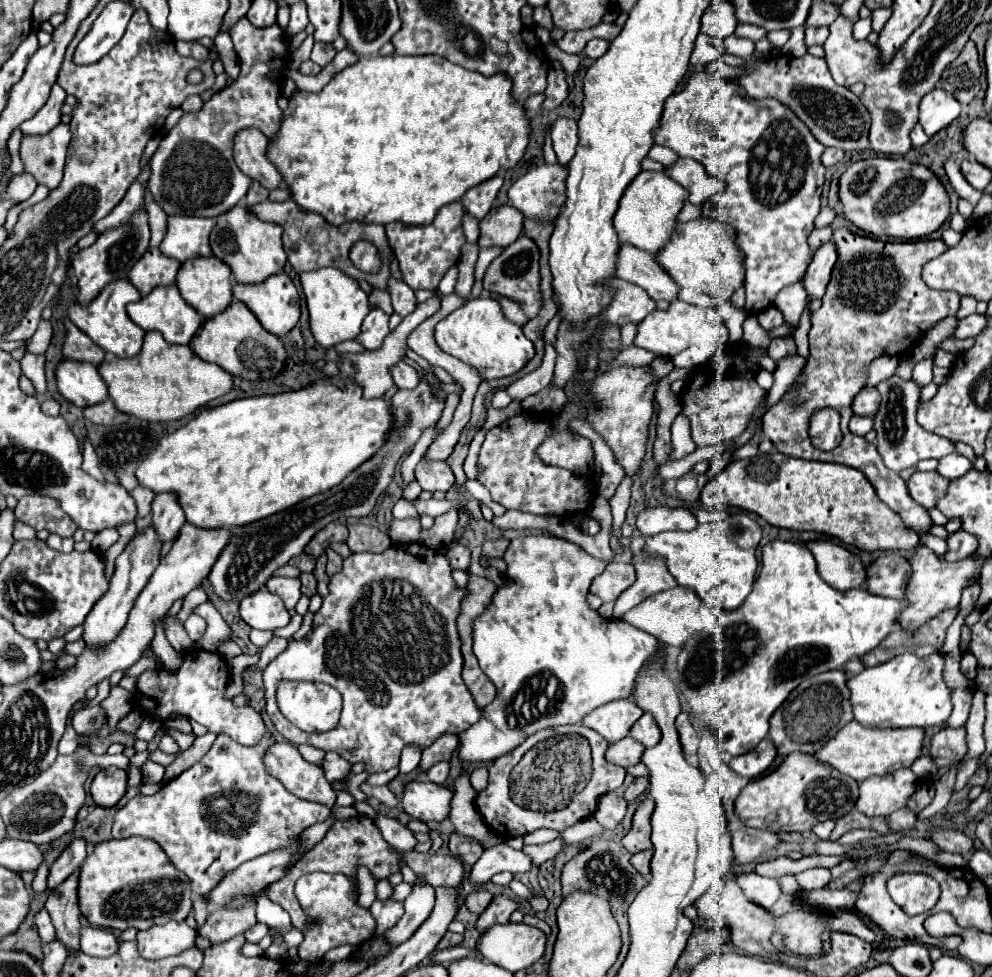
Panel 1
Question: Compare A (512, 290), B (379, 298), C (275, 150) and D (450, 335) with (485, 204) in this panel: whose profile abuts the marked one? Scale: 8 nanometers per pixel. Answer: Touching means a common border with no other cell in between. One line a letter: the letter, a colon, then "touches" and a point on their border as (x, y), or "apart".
A: apart
B: apart
C: touches (479, 183)
D: apart

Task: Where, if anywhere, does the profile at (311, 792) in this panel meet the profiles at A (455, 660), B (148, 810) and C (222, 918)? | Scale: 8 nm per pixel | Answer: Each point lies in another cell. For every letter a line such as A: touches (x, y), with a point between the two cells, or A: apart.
A: touches (292, 743)
B: touches (285, 786)
C: apart

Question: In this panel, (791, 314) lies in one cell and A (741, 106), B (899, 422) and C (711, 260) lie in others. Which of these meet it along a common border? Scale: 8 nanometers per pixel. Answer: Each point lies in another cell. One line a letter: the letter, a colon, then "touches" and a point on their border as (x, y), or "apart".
A: touches (783, 288)
B: apart
C: apart

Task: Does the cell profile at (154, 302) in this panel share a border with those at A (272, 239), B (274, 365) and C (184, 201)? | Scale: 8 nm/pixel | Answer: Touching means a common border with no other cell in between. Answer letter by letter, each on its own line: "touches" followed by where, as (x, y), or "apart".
A: apart
B: touches (196, 332)
C: apart

